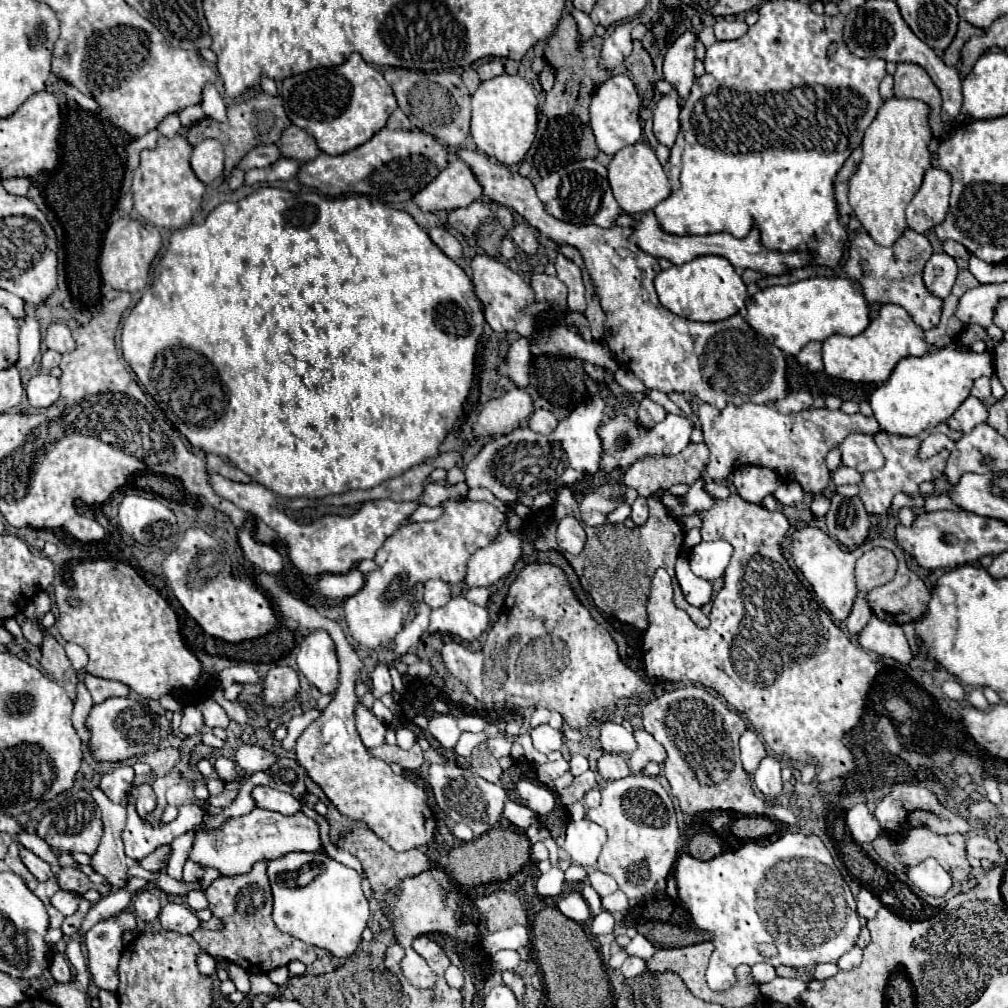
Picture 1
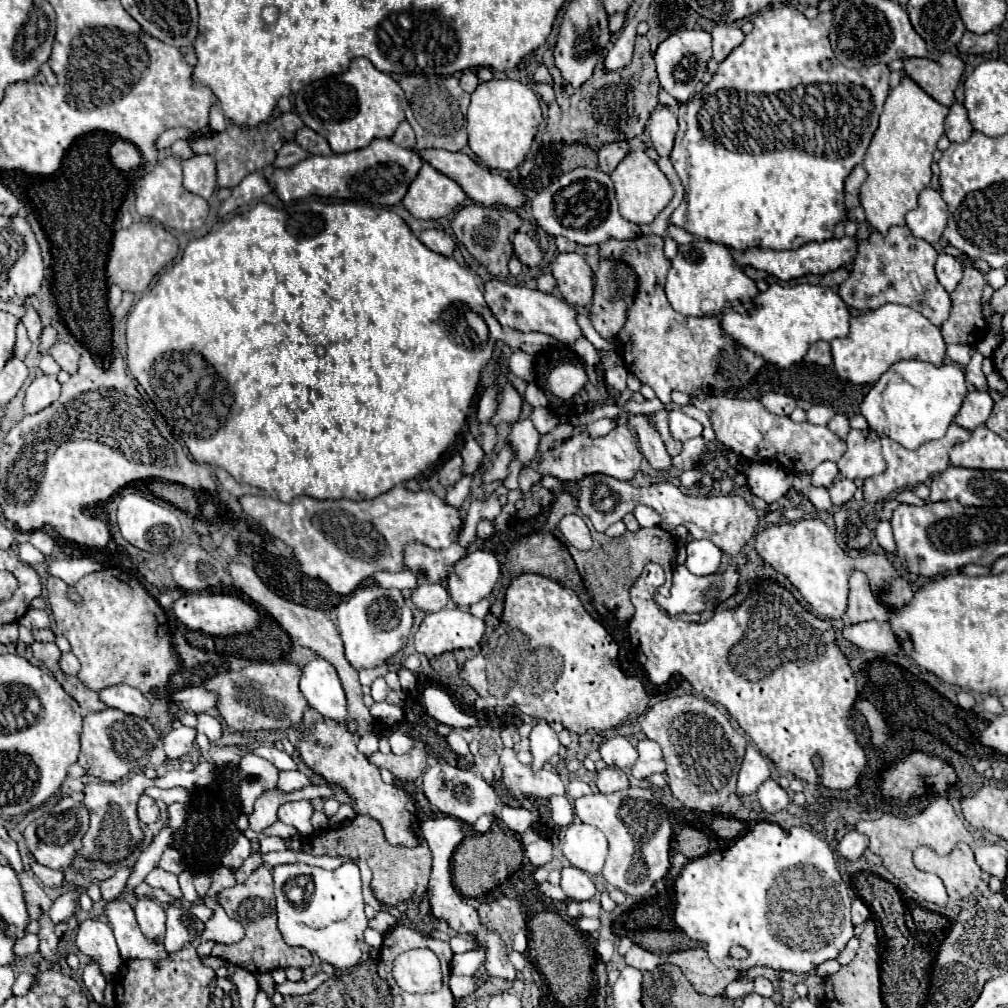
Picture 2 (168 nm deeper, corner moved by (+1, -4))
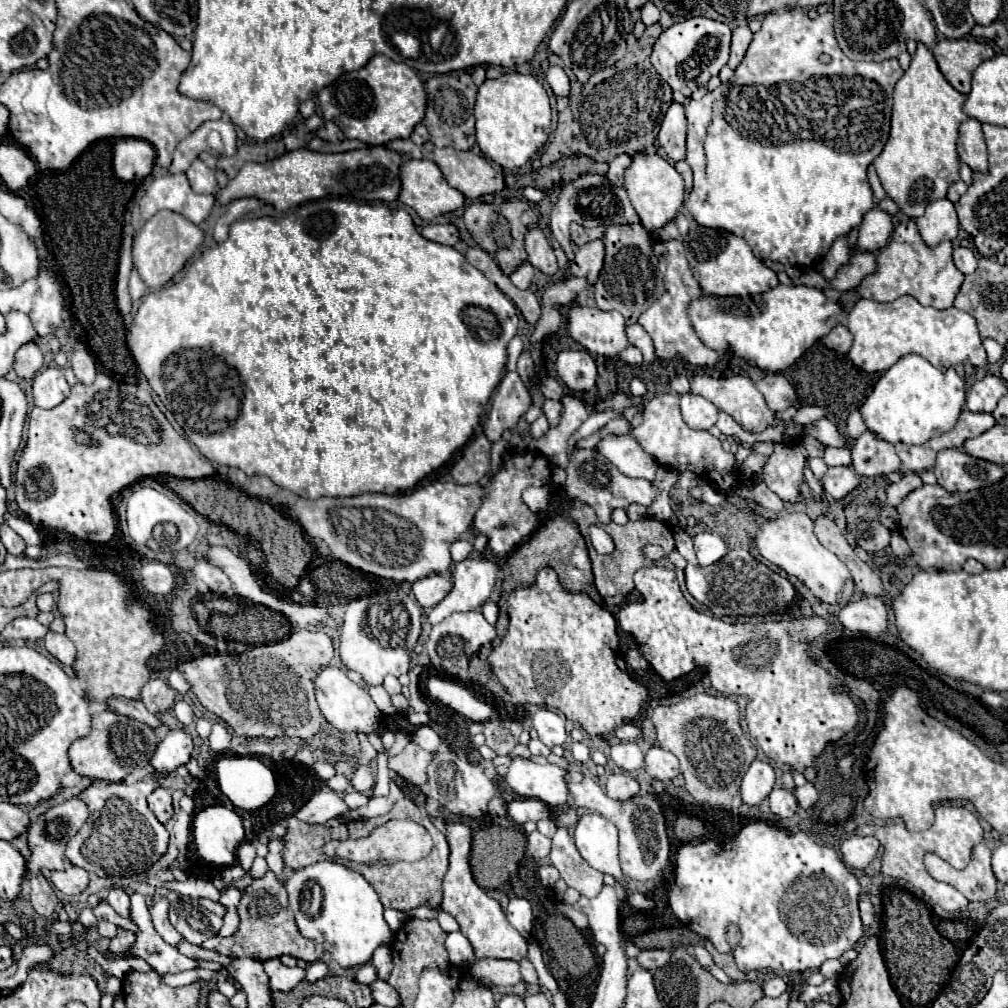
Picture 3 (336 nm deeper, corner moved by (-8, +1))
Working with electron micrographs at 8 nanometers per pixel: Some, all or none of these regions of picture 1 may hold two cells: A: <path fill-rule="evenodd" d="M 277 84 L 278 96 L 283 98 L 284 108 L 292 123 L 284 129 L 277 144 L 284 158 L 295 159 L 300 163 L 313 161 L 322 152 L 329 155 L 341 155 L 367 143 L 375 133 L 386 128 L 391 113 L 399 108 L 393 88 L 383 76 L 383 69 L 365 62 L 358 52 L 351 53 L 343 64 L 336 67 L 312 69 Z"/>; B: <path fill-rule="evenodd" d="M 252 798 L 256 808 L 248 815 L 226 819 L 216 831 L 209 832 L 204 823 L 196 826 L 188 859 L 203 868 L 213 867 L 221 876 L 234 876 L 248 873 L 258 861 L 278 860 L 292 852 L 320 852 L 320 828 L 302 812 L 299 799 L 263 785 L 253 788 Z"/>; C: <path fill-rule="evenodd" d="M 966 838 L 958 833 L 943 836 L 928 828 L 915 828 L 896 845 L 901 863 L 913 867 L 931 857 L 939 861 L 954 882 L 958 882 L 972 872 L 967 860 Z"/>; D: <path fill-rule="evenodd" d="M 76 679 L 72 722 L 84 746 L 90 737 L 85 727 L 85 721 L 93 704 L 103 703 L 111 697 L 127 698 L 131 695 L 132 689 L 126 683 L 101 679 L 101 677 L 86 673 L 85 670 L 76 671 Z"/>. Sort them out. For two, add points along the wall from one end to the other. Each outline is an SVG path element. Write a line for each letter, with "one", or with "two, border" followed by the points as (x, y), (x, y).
A: two, border (292, 124), (305, 129), (313, 137), (321, 152)
B: two, border (256, 808), (266, 808), (278, 811), (284, 815), (293, 815), (301, 812)
C: one
D: two, border (86, 673), (83, 676), (83, 684), (94, 703)

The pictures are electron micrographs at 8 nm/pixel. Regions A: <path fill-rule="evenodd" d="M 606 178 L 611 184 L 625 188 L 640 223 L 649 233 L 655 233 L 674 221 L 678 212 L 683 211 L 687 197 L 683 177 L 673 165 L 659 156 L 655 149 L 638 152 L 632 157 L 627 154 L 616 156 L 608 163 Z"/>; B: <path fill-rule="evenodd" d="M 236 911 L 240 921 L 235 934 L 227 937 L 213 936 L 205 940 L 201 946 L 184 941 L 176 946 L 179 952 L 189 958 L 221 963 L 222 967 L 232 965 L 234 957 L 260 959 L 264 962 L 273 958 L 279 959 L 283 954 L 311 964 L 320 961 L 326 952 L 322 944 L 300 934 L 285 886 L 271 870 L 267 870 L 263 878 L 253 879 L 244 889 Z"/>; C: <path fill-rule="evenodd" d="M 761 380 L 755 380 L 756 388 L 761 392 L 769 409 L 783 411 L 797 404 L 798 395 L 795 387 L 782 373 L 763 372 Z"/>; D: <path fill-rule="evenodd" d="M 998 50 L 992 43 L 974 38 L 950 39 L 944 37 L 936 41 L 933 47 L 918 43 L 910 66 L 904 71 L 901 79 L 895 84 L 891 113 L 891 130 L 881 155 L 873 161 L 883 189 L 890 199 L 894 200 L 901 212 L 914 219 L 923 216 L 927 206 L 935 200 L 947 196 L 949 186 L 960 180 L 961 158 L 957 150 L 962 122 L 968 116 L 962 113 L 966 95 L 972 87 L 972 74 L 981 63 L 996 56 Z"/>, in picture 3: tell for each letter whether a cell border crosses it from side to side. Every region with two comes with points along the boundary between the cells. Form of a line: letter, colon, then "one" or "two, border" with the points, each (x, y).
A: two, border (632, 157), (630, 164), (623, 173), (624, 186)
B: two, border (200, 947), (216, 950), (233, 957)
C: one
D: two, border (932, 47), (931, 50), (935, 63), (942, 75), (958, 91), (965, 95)

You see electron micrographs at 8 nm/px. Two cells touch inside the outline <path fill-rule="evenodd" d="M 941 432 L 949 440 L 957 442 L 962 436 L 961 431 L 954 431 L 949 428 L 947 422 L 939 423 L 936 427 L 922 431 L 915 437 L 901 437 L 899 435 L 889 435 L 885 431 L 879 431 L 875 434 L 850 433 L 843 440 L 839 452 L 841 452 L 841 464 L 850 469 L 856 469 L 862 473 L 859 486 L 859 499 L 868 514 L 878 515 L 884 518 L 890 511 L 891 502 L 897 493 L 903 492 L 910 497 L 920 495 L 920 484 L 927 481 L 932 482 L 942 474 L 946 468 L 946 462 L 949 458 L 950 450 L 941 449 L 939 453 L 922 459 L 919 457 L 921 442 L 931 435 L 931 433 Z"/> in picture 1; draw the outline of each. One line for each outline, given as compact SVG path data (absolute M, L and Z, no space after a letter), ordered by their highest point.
M947 422L939 423L936 427L922 431L920 435L915 437L901 437L899 435L889 435L885 431L879 431L874 434L876 445L879 447L883 457L885 457L885 465L876 471L869 471L863 473L859 486L859 499L863 502L863 506L868 514L878 515L884 518L890 511L891 502L897 493L903 492L910 497L920 495L920 484L927 481L932 482L942 474L946 468L946 462L949 458L950 450L941 449L939 453L927 458L922 459L919 457L919 449L921 442L931 435L931 433L941 432L946 435L949 440L957 442L962 436L961 431L954 431L949 428Z
M847 434L838 449L841 452L841 464L859 473L876 471L885 465L885 457L875 443L874 434Z

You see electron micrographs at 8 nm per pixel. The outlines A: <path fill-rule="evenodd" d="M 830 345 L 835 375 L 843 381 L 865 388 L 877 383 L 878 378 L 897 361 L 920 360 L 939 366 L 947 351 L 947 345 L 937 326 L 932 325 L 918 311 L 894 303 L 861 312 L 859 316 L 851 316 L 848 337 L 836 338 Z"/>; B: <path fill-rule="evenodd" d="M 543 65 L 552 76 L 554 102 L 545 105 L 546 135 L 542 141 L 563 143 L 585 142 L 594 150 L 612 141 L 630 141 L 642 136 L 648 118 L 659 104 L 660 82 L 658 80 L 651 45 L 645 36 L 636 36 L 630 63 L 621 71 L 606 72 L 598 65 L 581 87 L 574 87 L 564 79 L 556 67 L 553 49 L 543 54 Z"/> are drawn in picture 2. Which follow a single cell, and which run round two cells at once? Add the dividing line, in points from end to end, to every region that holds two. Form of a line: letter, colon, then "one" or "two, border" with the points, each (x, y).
A: one
B: one

